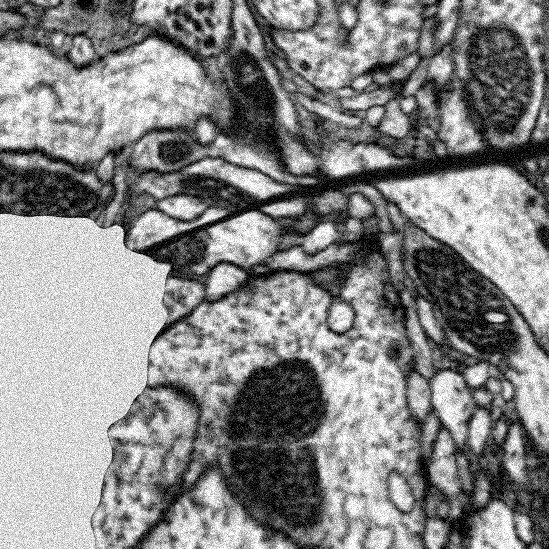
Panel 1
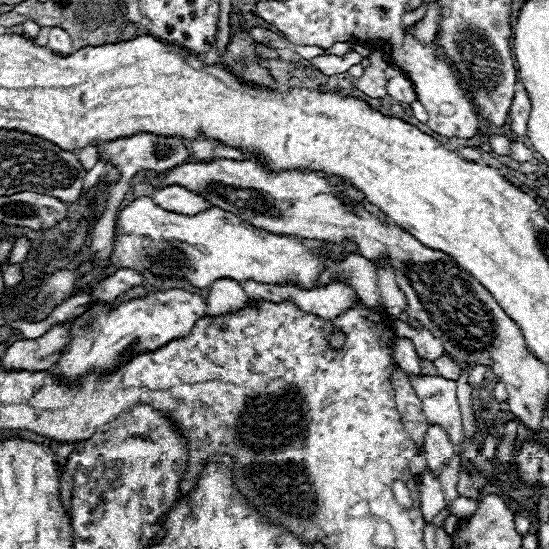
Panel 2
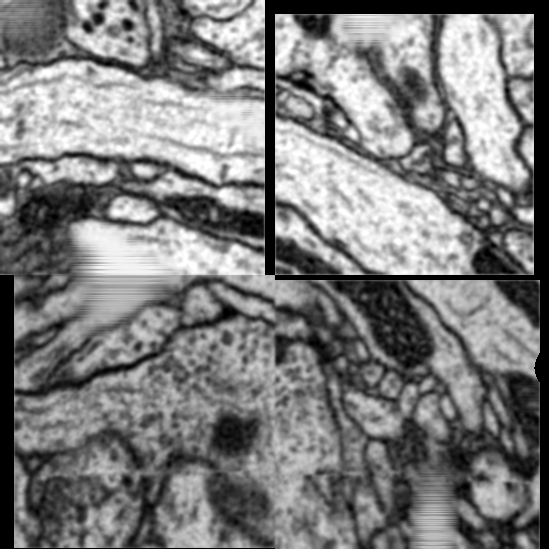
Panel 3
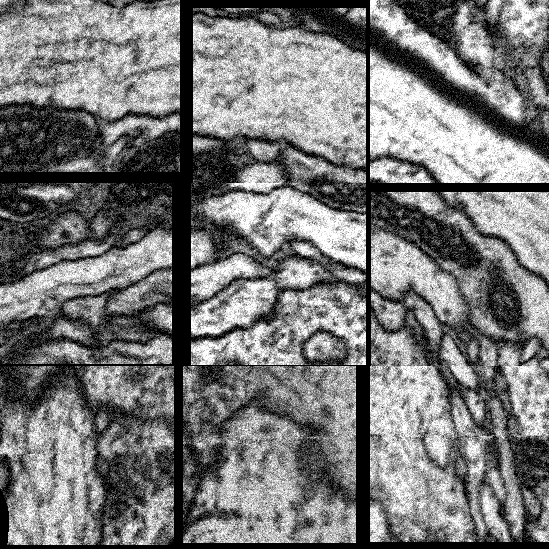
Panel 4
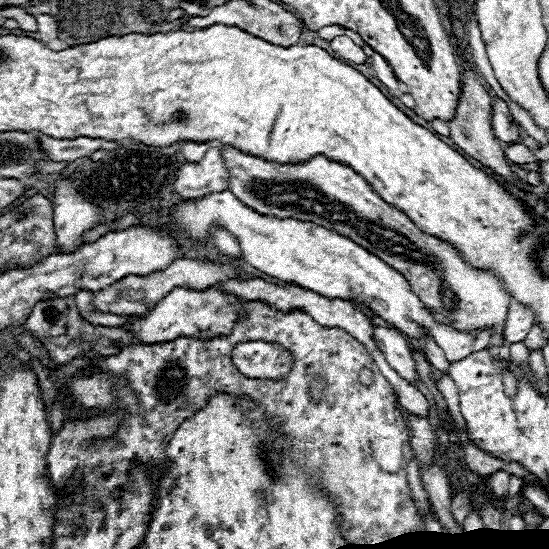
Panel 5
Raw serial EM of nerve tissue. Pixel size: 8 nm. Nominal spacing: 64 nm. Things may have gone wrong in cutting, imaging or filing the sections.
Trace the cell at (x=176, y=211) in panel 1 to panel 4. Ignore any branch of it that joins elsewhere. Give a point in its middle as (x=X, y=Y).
(x=257, y=182)

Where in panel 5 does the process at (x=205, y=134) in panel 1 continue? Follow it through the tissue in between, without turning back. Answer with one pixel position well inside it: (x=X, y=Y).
(x=194, y=152)

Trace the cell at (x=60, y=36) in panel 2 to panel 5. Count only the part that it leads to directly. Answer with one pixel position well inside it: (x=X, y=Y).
(x=48, y=27)

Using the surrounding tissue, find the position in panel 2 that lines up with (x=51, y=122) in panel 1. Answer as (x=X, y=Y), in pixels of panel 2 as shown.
(x=28, y=105)

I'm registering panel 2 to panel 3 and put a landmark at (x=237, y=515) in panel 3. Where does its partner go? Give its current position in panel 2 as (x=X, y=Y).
(x=273, y=500)

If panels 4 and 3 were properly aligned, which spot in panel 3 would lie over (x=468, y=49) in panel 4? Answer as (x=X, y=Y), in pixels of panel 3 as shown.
(x=351, y=58)

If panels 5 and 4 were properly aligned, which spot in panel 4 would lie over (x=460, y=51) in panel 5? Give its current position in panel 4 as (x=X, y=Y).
(x=528, y=75)

